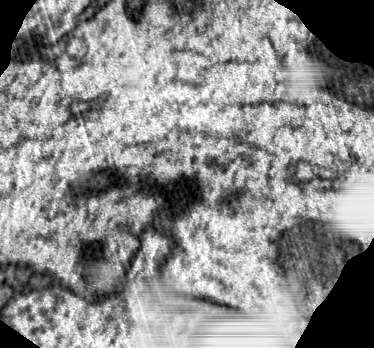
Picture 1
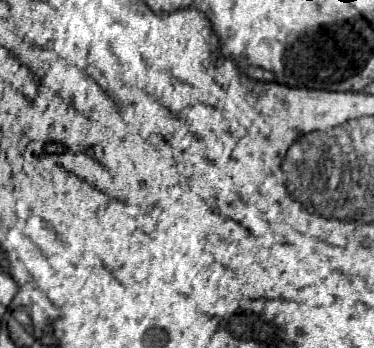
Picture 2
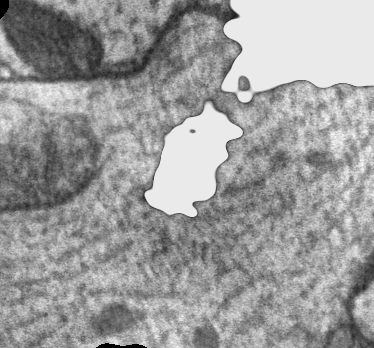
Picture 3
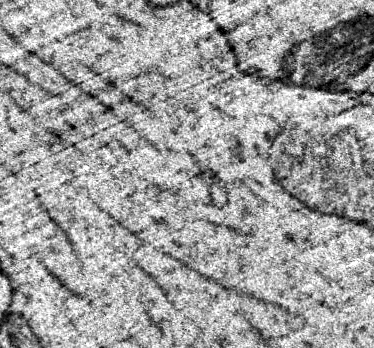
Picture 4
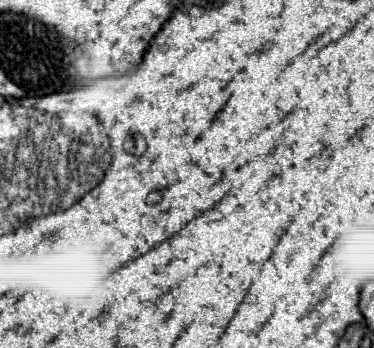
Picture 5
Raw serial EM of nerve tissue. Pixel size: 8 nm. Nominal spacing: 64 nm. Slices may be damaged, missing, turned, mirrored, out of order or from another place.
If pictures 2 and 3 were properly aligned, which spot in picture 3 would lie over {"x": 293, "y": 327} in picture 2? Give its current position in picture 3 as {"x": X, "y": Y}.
{"x": 68, "y": 318}

